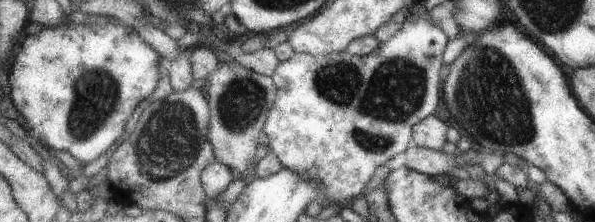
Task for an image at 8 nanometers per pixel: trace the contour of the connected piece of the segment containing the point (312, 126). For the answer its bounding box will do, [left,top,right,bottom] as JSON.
[264,16,447,206]

